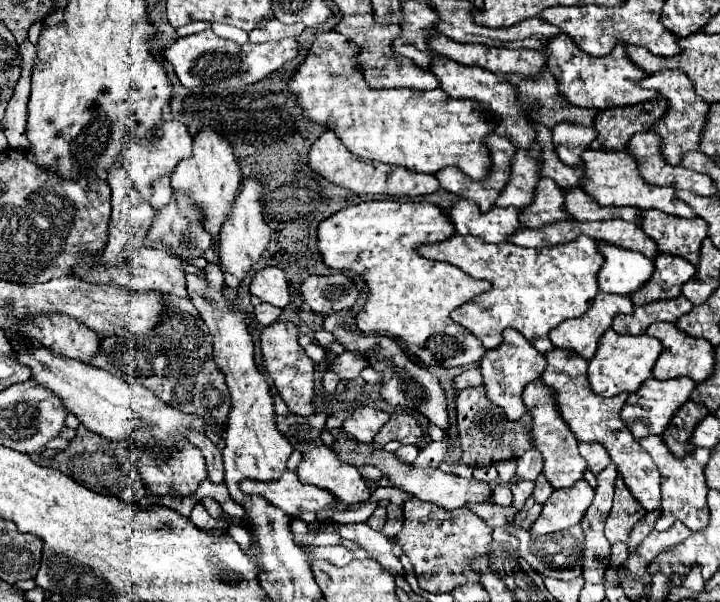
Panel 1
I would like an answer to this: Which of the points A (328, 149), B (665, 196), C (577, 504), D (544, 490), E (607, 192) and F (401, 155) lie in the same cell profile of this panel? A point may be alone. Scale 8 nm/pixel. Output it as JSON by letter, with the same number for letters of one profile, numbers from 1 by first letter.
{"A":1,"B":2,"C":3,"D":4,"E":2,"F":5}

